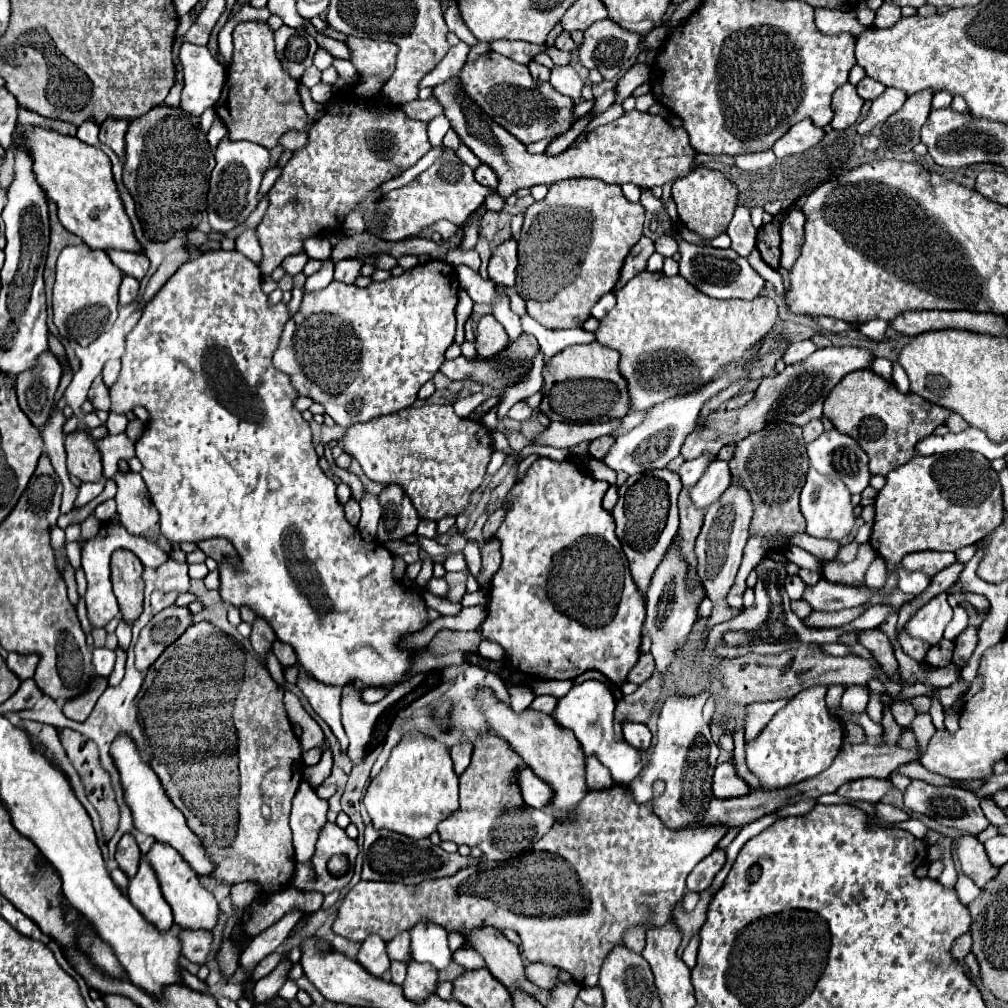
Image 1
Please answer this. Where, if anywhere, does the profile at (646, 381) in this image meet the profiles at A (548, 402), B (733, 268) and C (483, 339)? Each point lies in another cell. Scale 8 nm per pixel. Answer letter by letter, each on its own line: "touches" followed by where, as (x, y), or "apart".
A: touches (618, 362)
B: touches (712, 296)
C: apart

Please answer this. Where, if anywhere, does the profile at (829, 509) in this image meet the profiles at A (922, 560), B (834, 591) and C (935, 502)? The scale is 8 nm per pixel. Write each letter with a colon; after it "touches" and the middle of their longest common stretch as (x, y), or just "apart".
A: apart
B: apart
C: apart

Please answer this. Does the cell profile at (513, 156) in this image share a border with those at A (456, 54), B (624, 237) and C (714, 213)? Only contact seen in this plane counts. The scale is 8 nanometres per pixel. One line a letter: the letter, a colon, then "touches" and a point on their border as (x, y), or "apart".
A: touches (446, 80)
B: touches (586, 177)
C: touches (685, 175)

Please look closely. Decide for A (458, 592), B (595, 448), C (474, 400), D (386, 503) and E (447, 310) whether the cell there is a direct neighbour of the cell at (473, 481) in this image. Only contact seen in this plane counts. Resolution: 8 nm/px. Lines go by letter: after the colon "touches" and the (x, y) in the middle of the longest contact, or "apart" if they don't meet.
A: apart
B: apart
C: touches (458, 414)
D: touches (407, 496)
E: touches (378, 416)

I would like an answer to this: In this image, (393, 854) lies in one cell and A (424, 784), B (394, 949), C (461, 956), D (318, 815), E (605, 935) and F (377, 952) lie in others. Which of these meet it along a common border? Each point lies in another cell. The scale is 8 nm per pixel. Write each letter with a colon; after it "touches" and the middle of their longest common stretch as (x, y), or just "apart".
A: touches (398, 832)
B: apart
C: apart
D: apart
E: touches (422, 880)
F: apart

